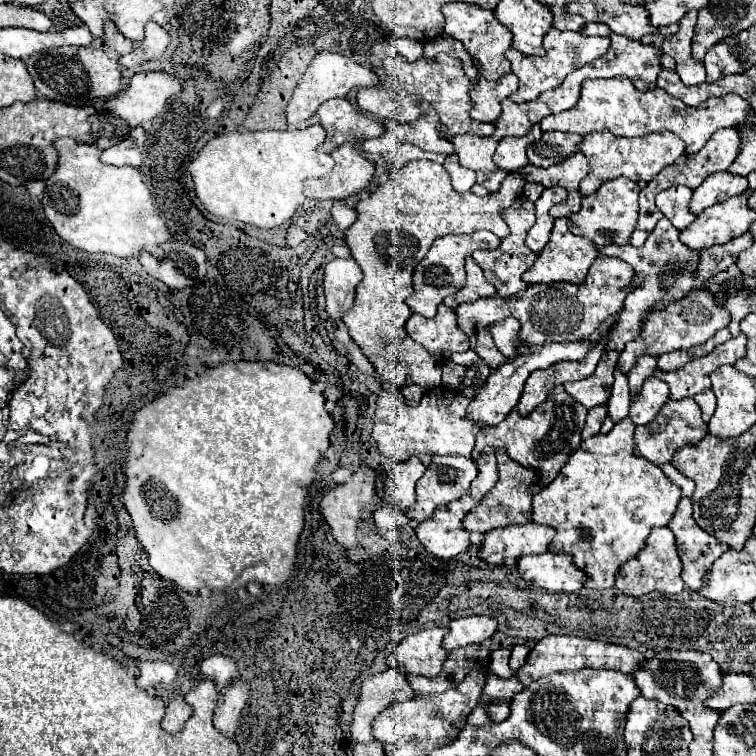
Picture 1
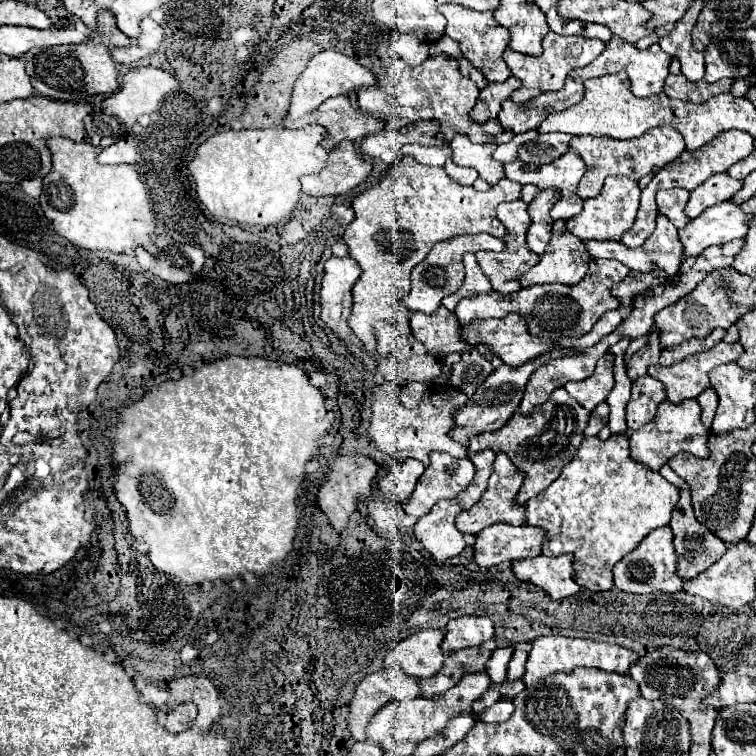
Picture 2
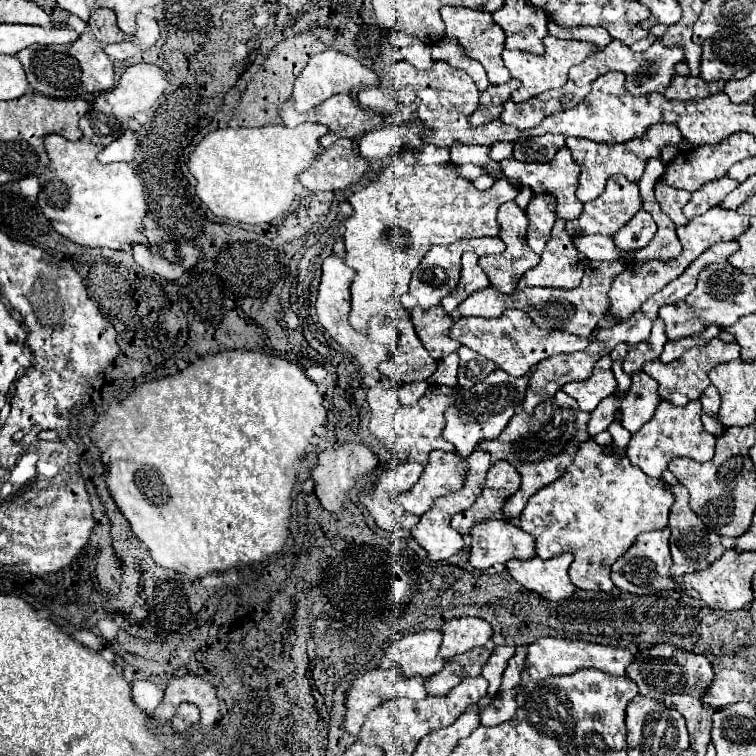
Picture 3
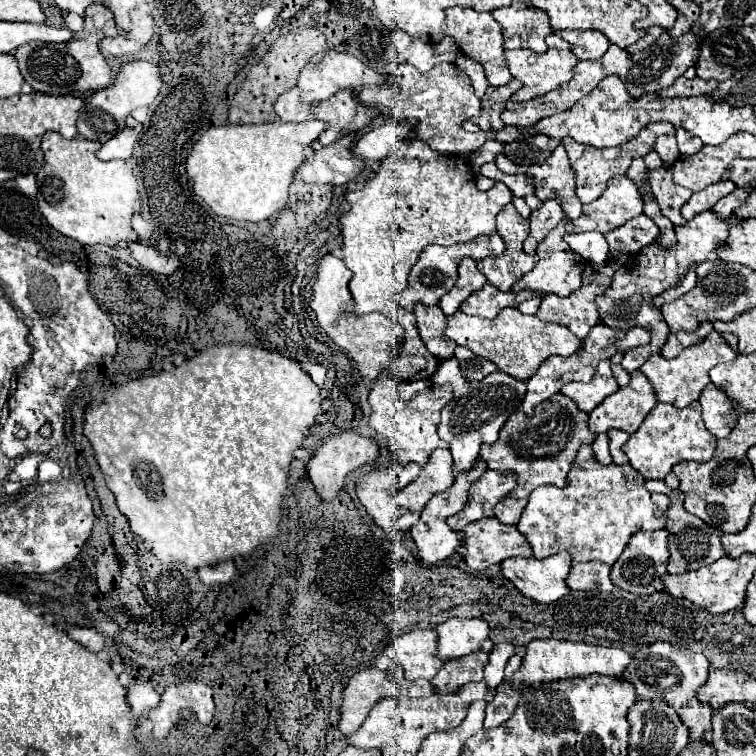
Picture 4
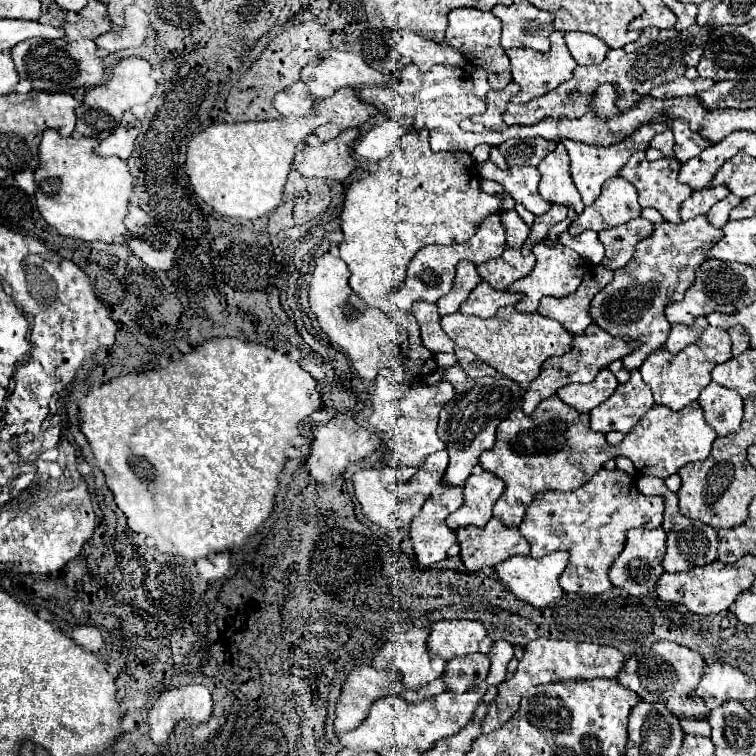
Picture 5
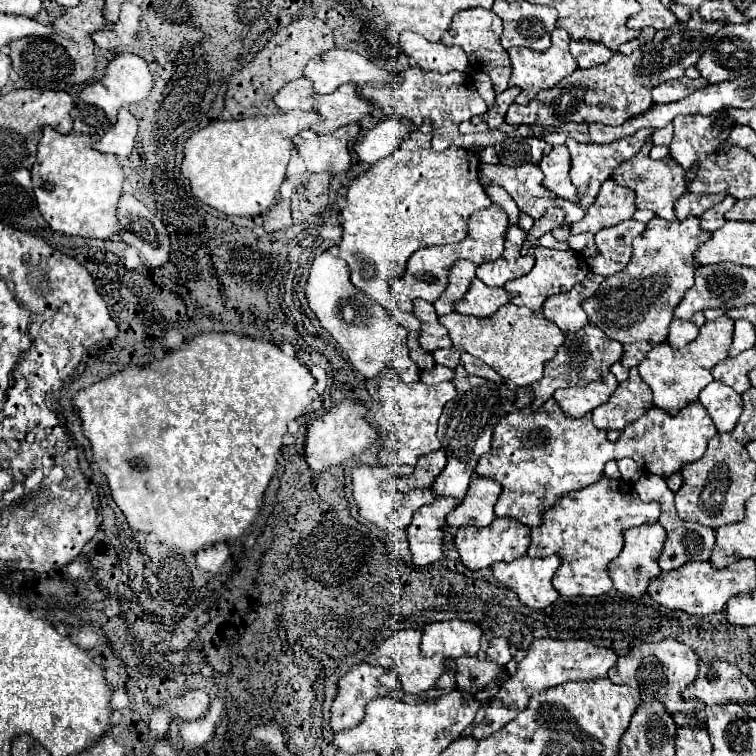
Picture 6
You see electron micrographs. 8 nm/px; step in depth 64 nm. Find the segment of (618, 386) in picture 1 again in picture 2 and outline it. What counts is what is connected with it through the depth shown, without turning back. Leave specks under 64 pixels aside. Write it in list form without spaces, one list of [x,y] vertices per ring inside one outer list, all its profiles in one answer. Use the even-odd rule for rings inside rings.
[[[658,216],[656,220],[656,230],[652,232],[652,236],[640,246],[640,248],[628,248],[620,242],[598,242],[598,240],[588,240],[586,242],[588,252],[594,258],[614,258],[620,260],[622,264],[626,264],[630,270],[638,270],[638,272],[652,272],[652,270],[662,270],[666,272],[666,282],[664,286],[668,286],[670,282],[676,282],[680,276],[680,266],[682,266],[682,256],[684,256],[684,248],[678,240],[678,230],[674,224],[670,224],[670,220],[666,216]],[[624,336],[620,342],[616,342],[610,348],[610,352],[615,356],[613,367],[615,385],[606,402],[610,406],[610,422],[608,422],[608,426],[610,426],[612,432],[624,432],[624,428],[628,428],[626,426],[626,404],[628,404],[628,398],[630,398],[632,382],[628,380],[624,358],[622,358],[626,348],[628,348],[628,344],[630,344],[630,338]]]

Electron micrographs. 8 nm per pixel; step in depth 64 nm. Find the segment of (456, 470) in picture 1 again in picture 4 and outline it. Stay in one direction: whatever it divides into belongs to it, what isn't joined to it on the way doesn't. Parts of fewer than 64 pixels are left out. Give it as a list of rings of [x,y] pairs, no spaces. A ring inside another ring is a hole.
[[[434,450],[428,458],[428,464],[420,470],[418,478],[396,494],[396,502],[412,512],[422,512],[434,494],[448,490],[454,482],[456,470],[450,450]]]

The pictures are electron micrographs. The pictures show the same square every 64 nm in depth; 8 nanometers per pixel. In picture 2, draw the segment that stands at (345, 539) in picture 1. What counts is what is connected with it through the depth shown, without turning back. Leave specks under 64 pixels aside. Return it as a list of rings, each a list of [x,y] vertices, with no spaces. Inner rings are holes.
[[[336,456],[330,460],[330,468],[326,472],[326,480],[318,490],[318,506],[328,516],[334,530],[342,532],[350,520],[350,512],[358,508],[360,500],[368,500],[372,496],[372,480],[376,478],[378,466],[366,456]]]

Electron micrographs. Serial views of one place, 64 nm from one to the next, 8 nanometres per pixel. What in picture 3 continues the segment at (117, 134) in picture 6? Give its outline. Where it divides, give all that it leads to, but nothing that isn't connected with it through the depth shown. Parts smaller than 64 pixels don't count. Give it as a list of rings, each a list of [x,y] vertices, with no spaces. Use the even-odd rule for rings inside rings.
[[[128,130],[128,132],[124,132],[124,136],[114,140],[112,144],[108,144],[98,154],[98,160],[104,164],[108,164],[108,162],[132,162],[136,146],[138,146],[138,132]]]

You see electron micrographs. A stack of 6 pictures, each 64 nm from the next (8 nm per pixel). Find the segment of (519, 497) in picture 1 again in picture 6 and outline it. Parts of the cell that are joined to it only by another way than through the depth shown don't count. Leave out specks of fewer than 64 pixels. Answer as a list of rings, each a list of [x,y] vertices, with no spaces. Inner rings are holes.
[[[474,476],[470,480],[468,494],[464,496],[464,502],[446,516],[446,522],[450,528],[460,528],[464,524],[472,526],[488,526],[494,516],[494,504],[502,492],[502,486],[496,480]]]

